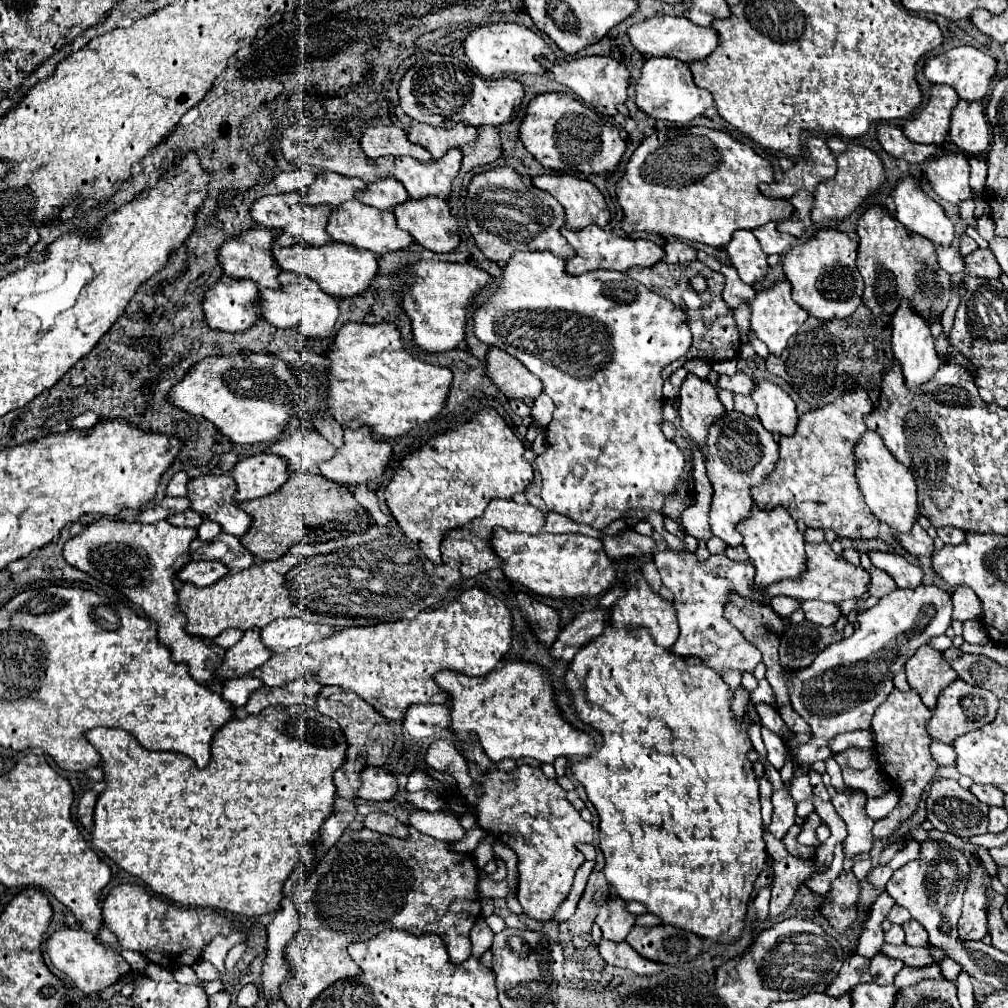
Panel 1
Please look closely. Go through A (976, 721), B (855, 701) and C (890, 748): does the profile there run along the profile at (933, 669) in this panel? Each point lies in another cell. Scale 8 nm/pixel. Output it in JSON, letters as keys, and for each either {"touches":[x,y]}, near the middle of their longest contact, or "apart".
{"A":{"touches":[943,690]},"B":{"touches":[914,653]},"C":{"touches":[921,698]}}

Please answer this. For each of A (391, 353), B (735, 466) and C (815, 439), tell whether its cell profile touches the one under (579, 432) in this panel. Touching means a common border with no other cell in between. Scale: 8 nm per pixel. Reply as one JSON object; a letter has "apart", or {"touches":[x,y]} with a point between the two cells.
{"A":"apart","B":"apart","C":"apart"}

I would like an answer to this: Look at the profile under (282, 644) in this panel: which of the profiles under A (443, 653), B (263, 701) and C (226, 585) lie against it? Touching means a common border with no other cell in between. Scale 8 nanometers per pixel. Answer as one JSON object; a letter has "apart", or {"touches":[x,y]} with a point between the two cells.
{"A":{"touches":[304,643]},"B":"apart","C":{"touches":[300,618]}}

